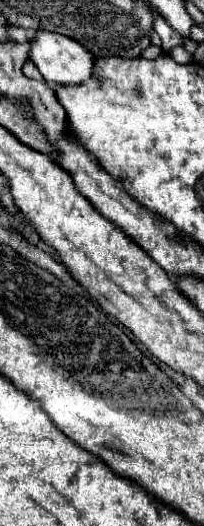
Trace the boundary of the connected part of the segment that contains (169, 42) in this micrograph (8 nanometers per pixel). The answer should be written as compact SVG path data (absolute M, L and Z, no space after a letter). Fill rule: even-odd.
M156 16L156 20L154 20L154 30L156 30L158 36L162 38L162 48L164 48L166 52L170 52L172 48L176 48L176 46L180 46L180 44L184 42L182 34L176 32L174 28L170 28L162 16Z

